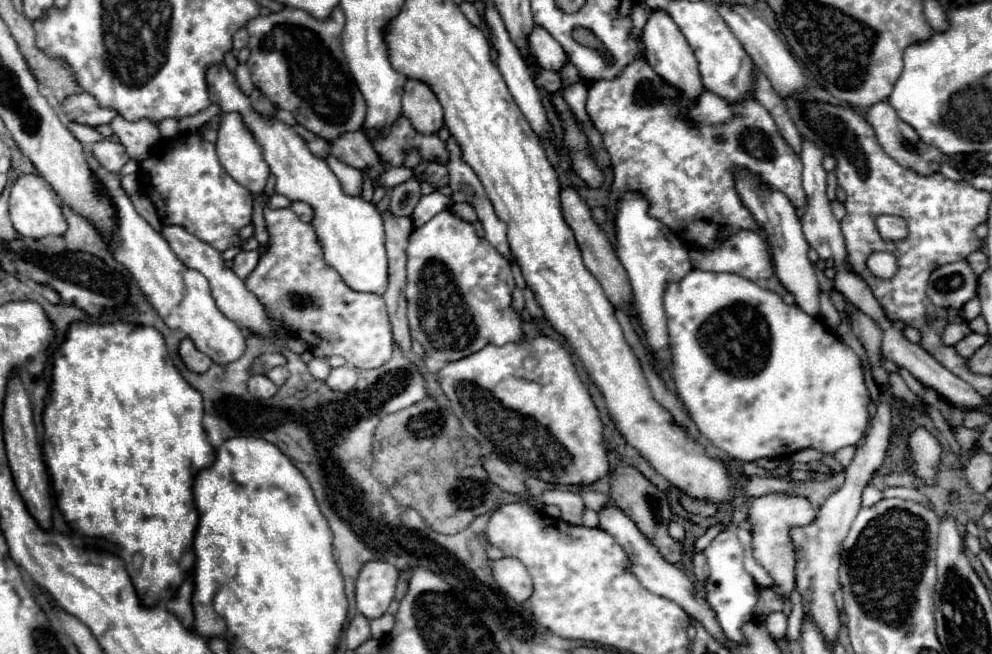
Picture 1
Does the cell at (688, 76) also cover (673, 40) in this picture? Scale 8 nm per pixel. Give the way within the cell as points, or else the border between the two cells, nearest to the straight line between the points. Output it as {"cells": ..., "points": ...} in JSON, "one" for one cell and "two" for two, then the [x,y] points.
{"cells":"one","points":[[675,59]]}

